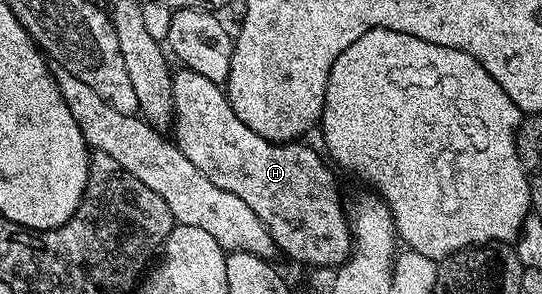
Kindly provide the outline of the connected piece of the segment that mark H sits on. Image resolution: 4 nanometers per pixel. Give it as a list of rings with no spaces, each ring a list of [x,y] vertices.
[[[188,69],[173,71],[173,114],[171,135],[183,157],[187,157],[187,161],[191,161],[199,173],[211,177],[219,189],[227,189],[235,193],[235,197],[247,201],[247,205],[255,209],[255,217],[267,225],[282,256],[290,255],[301,263],[330,269],[348,259],[349,252],[353,250],[349,216],[343,206],[343,199],[341,203],[341,195],[337,192],[334,168],[324,158],[321,160],[311,148],[304,147],[304,142],[301,141],[272,143],[259,137],[259,133],[247,129],[247,125],[235,117],[235,109],[231,109],[228,95],[218,84]]]

